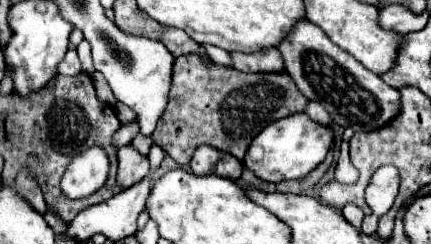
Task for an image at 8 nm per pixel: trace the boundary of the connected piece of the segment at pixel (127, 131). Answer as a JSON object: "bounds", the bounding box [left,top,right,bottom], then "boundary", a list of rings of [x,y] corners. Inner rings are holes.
{"bounds":[113,123,139,147],"boundary":[[[129,123],[129,125],[121,125],[121,129],[115,133],[113,141],[115,141],[115,147],[121,147],[121,145],[127,145],[131,143],[131,139],[135,139],[135,135],[139,133],[139,123]]]}

